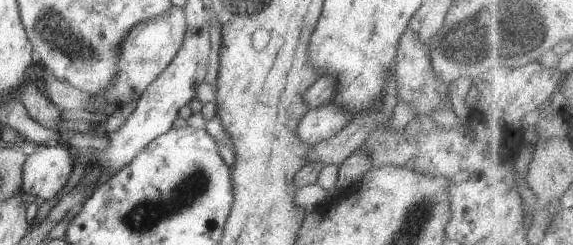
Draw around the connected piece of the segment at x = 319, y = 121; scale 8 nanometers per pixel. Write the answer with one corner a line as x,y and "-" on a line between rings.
335,104
311,108
299,122
297,133
310,146
333,137
350,123
350,115

